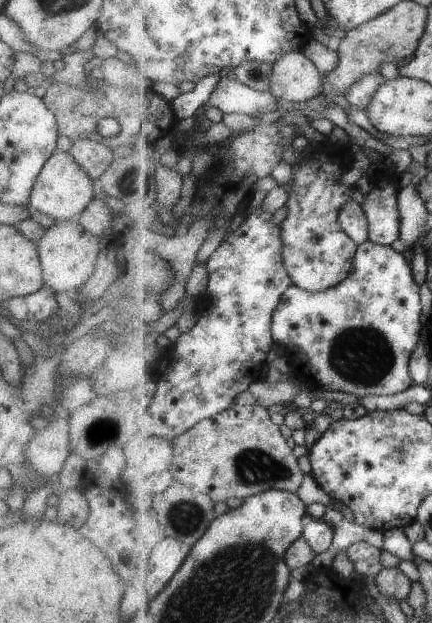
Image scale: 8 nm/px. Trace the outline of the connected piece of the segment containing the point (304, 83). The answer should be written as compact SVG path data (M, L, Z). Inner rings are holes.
M293 49L273 62L269 92L293 103L311 101L323 93L324 77L302 50Z

